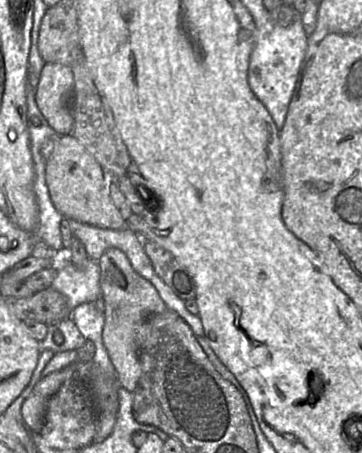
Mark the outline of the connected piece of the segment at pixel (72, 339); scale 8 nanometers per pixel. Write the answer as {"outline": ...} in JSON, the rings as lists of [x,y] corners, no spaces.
{"outline":[[[66,318],[48,326],[48,332],[44,340],[38,341],[39,350],[51,350],[54,353],[82,348],[86,339],[78,330],[71,318]]]}

